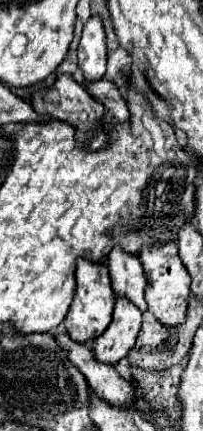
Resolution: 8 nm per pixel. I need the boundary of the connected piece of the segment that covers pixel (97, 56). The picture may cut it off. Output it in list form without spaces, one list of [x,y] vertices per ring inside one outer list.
[[[91,16],[85,22],[83,36],[79,42],[79,68],[83,70],[85,80],[99,80],[105,76],[107,62],[107,44],[105,28],[99,16]]]

